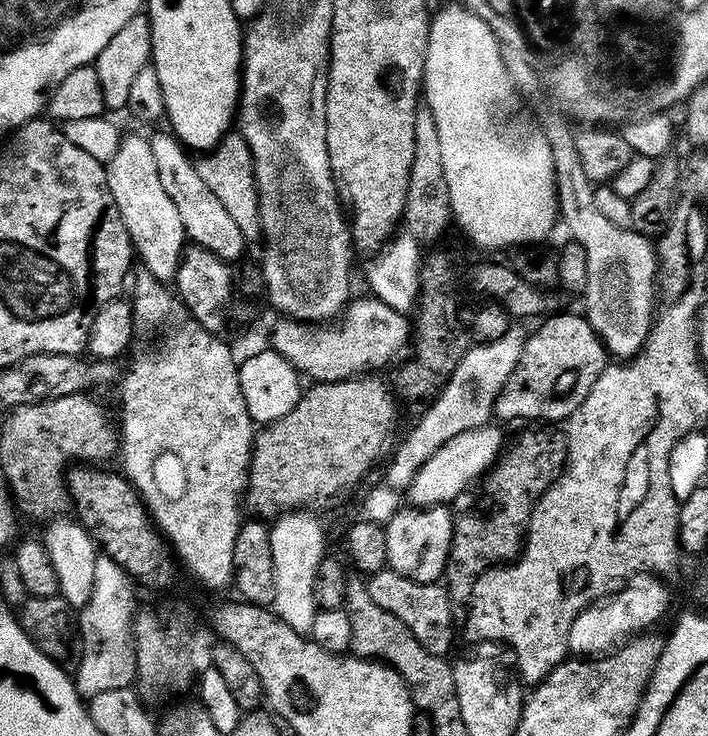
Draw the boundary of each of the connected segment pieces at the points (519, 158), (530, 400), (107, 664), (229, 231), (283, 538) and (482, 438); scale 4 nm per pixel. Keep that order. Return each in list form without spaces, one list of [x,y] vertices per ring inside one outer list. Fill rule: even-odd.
[[[459,2],[445,3],[443,7],[435,9],[428,26],[428,49],[424,59],[424,79],[422,81],[422,98],[426,107],[433,112],[434,122],[437,123],[439,149],[442,150],[442,171],[445,174],[446,185],[449,186],[449,202],[451,215],[455,223],[460,223],[460,228],[480,248],[508,248],[516,250],[521,246],[536,246],[552,232],[552,227],[558,224],[558,208],[554,203],[554,168],[552,149],[543,139],[535,140],[532,136],[520,137],[518,129],[506,124],[502,118],[507,104],[514,98],[512,84],[504,72],[502,54],[499,53],[499,44],[494,34],[490,32],[490,26],[486,26],[478,15],[466,9]]]
[[[561,311],[549,315],[539,321],[540,329],[529,335],[525,342],[522,356],[514,366],[513,373],[506,379],[495,399],[495,419],[524,420],[520,422],[564,422],[582,406],[586,394],[590,394],[590,386],[598,382],[598,374],[608,367],[610,353],[602,341],[596,336],[596,331],[590,326],[587,316]]]
[[[97,555],[94,586],[84,608],[79,609],[80,662],[74,669],[74,683],[81,697],[91,698],[106,690],[132,688],[136,679],[134,621],[138,615],[134,581],[114,558]]]
[[[168,130],[151,134],[150,141],[162,185],[178,208],[187,239],[195,247],[205,248],[218,254],[218,258],[235,262],[246,247],[242,231],[238,230],[234,218],[230,218],[226,206],[222,206],[222,202],[218,202],[218,197],[210,191],[210,186],[206,186],[206,182],[202,182],[202,178],[198,178],[198,170],[191,159],[188,161],[189,153],[184,145]]]
[[[306,510],[284,513],[277,517],[270,532],[270,552],[274,559],[275,602],[273,611],[296,633],[311,633],[317,614],[316,599],[313,594],[314,574],[318,562],[326,554],[324,532],[313,513]]]
[[[493,426],[466,430],[450,438],[414,474],[406,489],[407,503],[418,508],[430,508],[434,504],[451,505],[469,486],[475,485],[491,469],[505,447],[506,439]]]

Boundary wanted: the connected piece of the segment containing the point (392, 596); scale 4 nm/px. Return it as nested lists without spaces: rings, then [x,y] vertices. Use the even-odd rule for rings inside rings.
[[[384,567],[380,572],[371,573],[366,580],[370,590],[370,598],[374,598],[377,606],[382,606],[386,614],[394,614],[398,622],[403,622],[410,634],[430,650],[430,654],[447,657],[452,648],[452,603],[448,597],[448,591],[443,583],[427,584],[426,582],[414,582],[414,578],[406,578],[398,574],[393,568]]]

